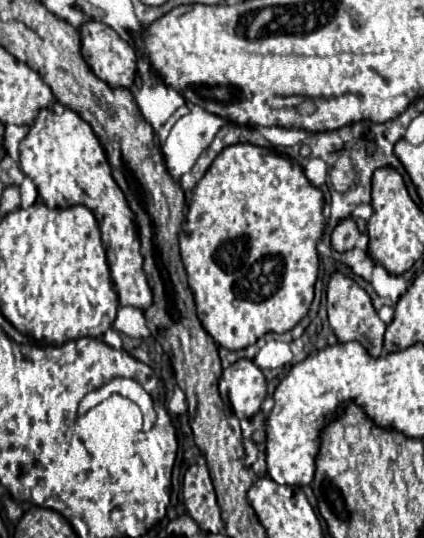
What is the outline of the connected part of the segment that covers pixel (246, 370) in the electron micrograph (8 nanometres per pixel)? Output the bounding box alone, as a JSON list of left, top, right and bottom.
[219,360,267,420]

